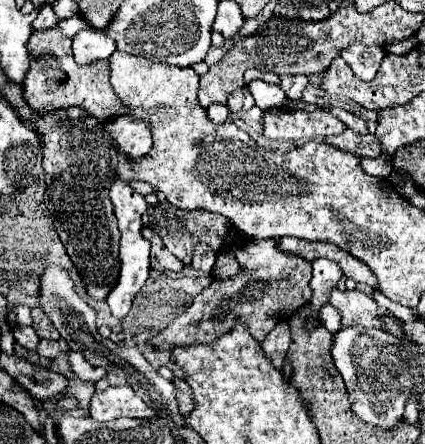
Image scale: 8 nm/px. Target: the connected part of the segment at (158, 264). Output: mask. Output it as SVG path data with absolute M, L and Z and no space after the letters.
M144 228L142 230L142 236L152 244L150 248L150 264L154 270L160 270L160 272L180 272L184 268L184 264L172 254L168 252L164 246L162 246L162 240L158 234L154 234L150 228Z

